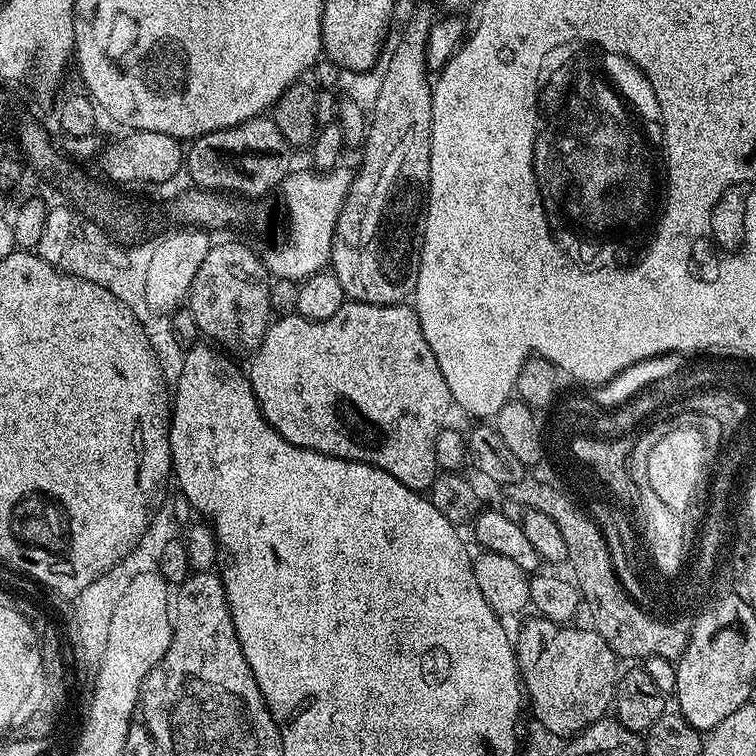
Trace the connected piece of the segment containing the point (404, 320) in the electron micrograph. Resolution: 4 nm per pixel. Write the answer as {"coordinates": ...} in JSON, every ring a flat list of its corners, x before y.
{"coordinates":[[348,300,340,307,338,314,334,314,334,318,307,320,305,316,295,314,280,316,273,319,268,325,265,337,262,338,261,345,258,346,256,352,251,354,250,361,252,361,252,365,247,365,246,375,252,384,258,406,267,418,268,424,274,426,274,430,278,430,278,434,282,434,282,438,286,438,286,442,333,456,339,460,353,460,359,464,369,464,398,478,398,482,402,482,402,486,421,494,427,493,431,489,438,475,434,458,434,442,438,438,440,429,445,427,444,415,447,414,448,407,450,409,453,407,454,401,448,384,442,378,440,360,434,358,432,344,426,342,424,326,418,318,415,307,409,306,407,303,371,304,370,302]]}

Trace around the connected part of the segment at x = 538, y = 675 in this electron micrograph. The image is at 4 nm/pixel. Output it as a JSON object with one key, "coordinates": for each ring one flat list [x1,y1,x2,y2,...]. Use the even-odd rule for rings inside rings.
{"coordinates":[[545,618,535,619,526,621,520,633,515,633,516,665,524,669,545,724,575,737,609,715,618,679,617,654,591,626,574,628]]}

